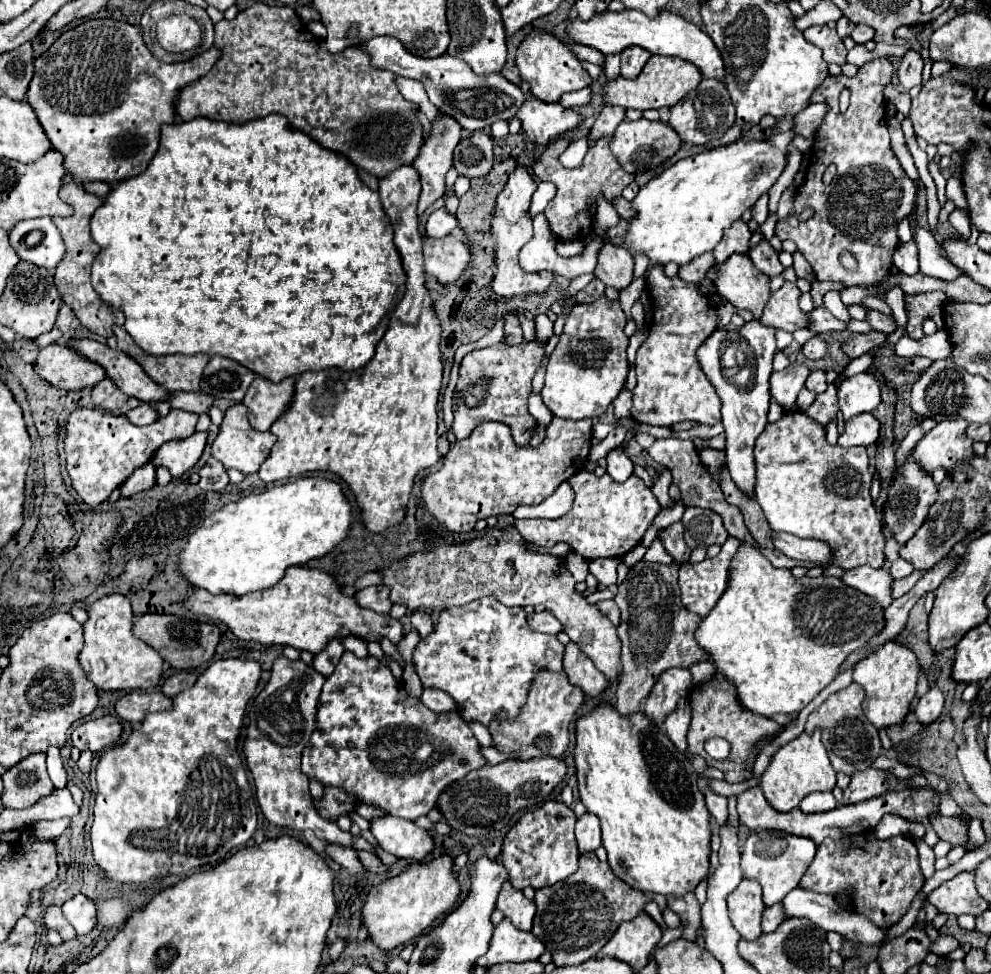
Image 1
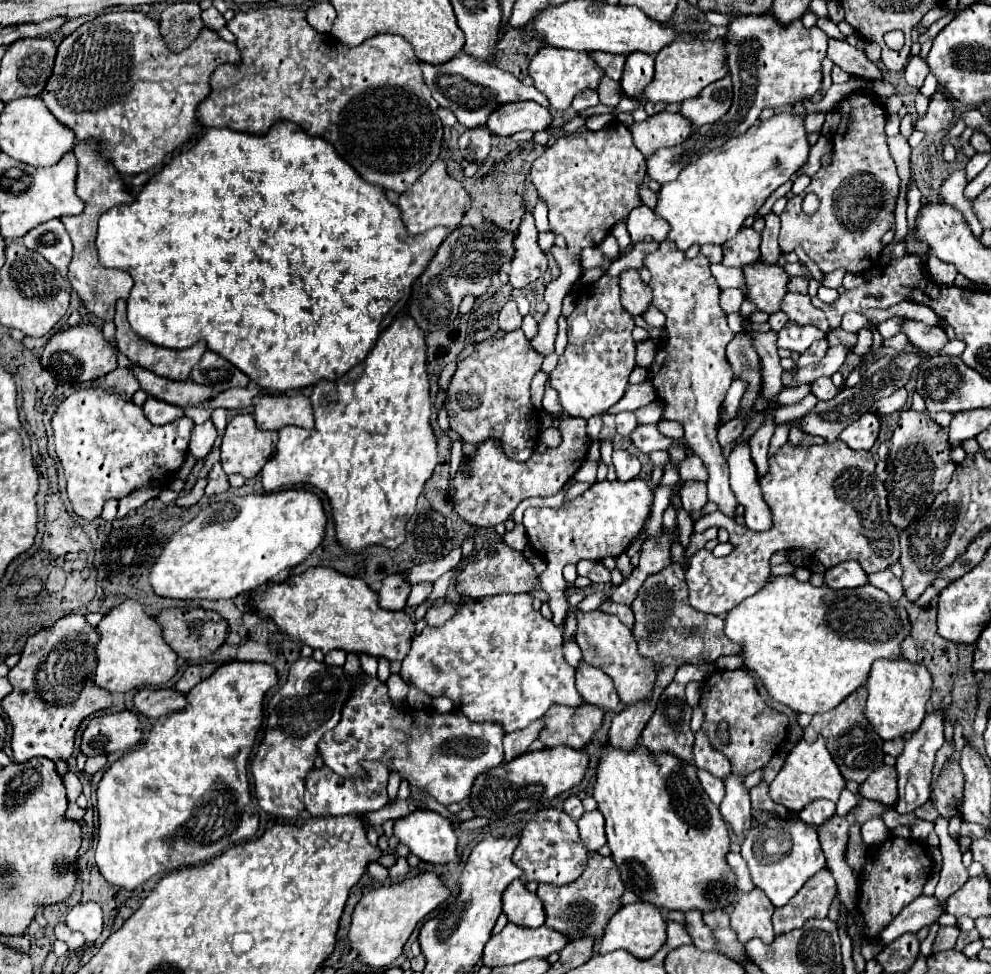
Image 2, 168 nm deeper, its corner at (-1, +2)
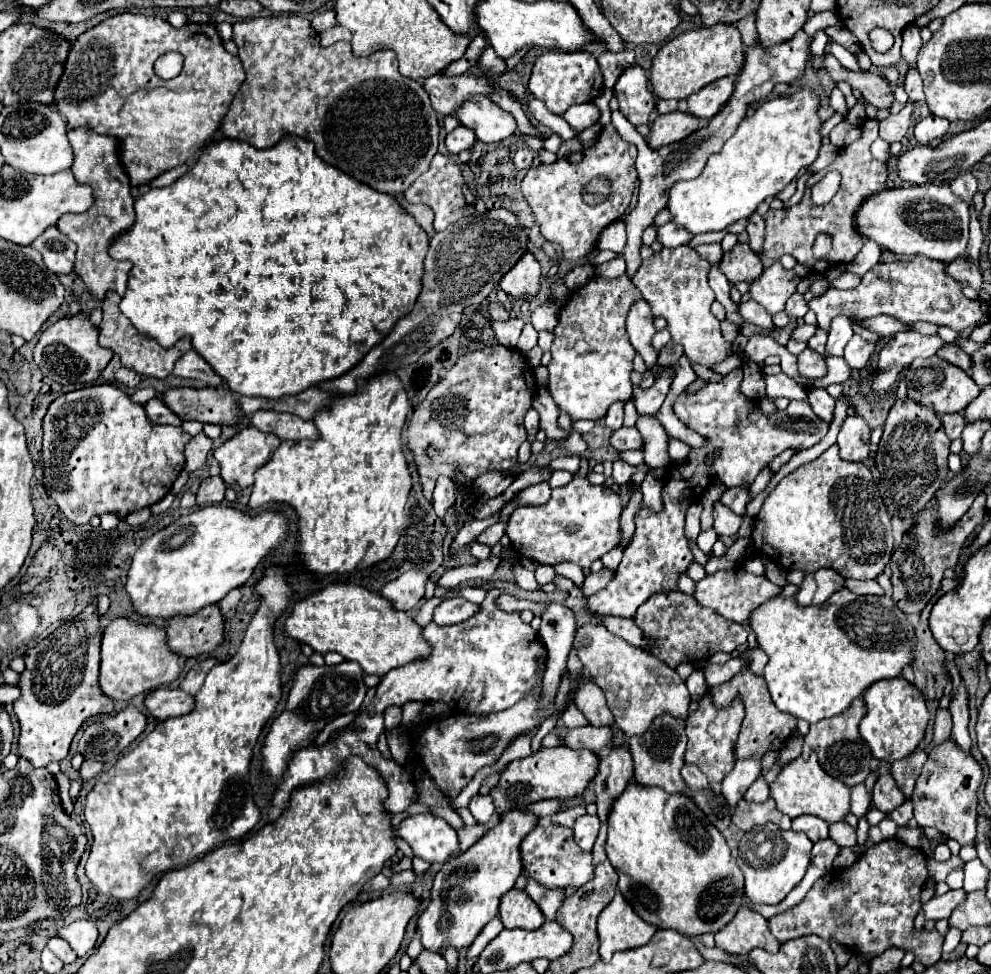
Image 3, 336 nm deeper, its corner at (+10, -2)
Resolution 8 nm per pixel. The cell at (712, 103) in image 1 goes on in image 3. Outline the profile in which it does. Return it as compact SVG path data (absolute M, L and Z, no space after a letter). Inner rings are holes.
M734 76L720 78L708 84L706 88L702 88L700 92L696 92L694 96L690 96L686 100L688 104L686 112L700 120L710 120L728 102L732 90L734 90Z

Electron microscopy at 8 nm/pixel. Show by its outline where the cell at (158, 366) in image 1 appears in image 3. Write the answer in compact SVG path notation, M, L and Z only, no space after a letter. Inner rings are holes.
M108 292L106 294L106 298L102 302L102 310L104 310L104 318L102 318L102 324L98 328L100 330L100 346L110 348L116 356L120 356L120 362L126 368L130 368L130 370L134 370L138 374L152 376L152 378L166 378L172 372L176 360L180 356L184 356L188 350L192 350L192 342L188 338L182 338L176 346L166 350L158 342L140 336L136 332L136 328L128 322L128 318L124 318L124 314L120 312L120 308L118 308L118 294L116 292Z

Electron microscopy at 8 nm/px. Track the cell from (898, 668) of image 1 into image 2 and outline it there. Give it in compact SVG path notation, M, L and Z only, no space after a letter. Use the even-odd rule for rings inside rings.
M879 660L875 668L871 668L871 680L867 680L867 710L865 716L875 728L875 732L883 740L905 738L919 730L925 714L927 702L931 698L931 674L927 668L913 666L907 660L895 660L895 664L887 664L887 660Z

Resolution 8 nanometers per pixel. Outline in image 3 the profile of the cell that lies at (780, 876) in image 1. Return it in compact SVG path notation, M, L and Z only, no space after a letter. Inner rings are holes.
M772 822L746 832L738 844L738 866L744 872L746 896L758 904L780 904L804 878L810 864L810 850L812 842L804 832L782 830Z

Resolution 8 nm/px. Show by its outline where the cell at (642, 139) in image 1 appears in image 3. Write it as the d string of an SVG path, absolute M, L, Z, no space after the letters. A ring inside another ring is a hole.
M686 112L662 114L662 116L656 116L656 120L650 124L650 134L646 142L650 148L662 148L690 136L698 126L700 126L700 120Z

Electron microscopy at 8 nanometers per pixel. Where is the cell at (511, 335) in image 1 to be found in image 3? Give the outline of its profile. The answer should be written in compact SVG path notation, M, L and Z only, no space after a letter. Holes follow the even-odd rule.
M492 302L488 304L488 314L492 320L500 320L500 322L506 322L510 316L508 316L508 310L504 308L504 304L500 302Z

